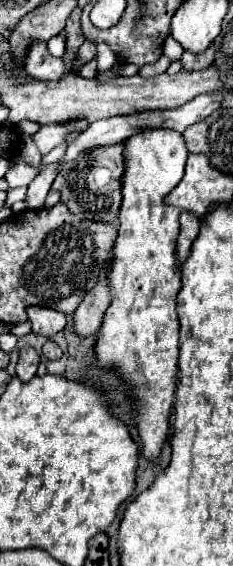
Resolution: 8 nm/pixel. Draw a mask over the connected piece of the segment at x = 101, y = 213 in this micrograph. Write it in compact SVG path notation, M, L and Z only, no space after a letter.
M123 144L103 146L83 152L77 160L65 164L57 174L51 190L61 194L61 202L83 220L113 222L121 206L121 174L123 174Z

